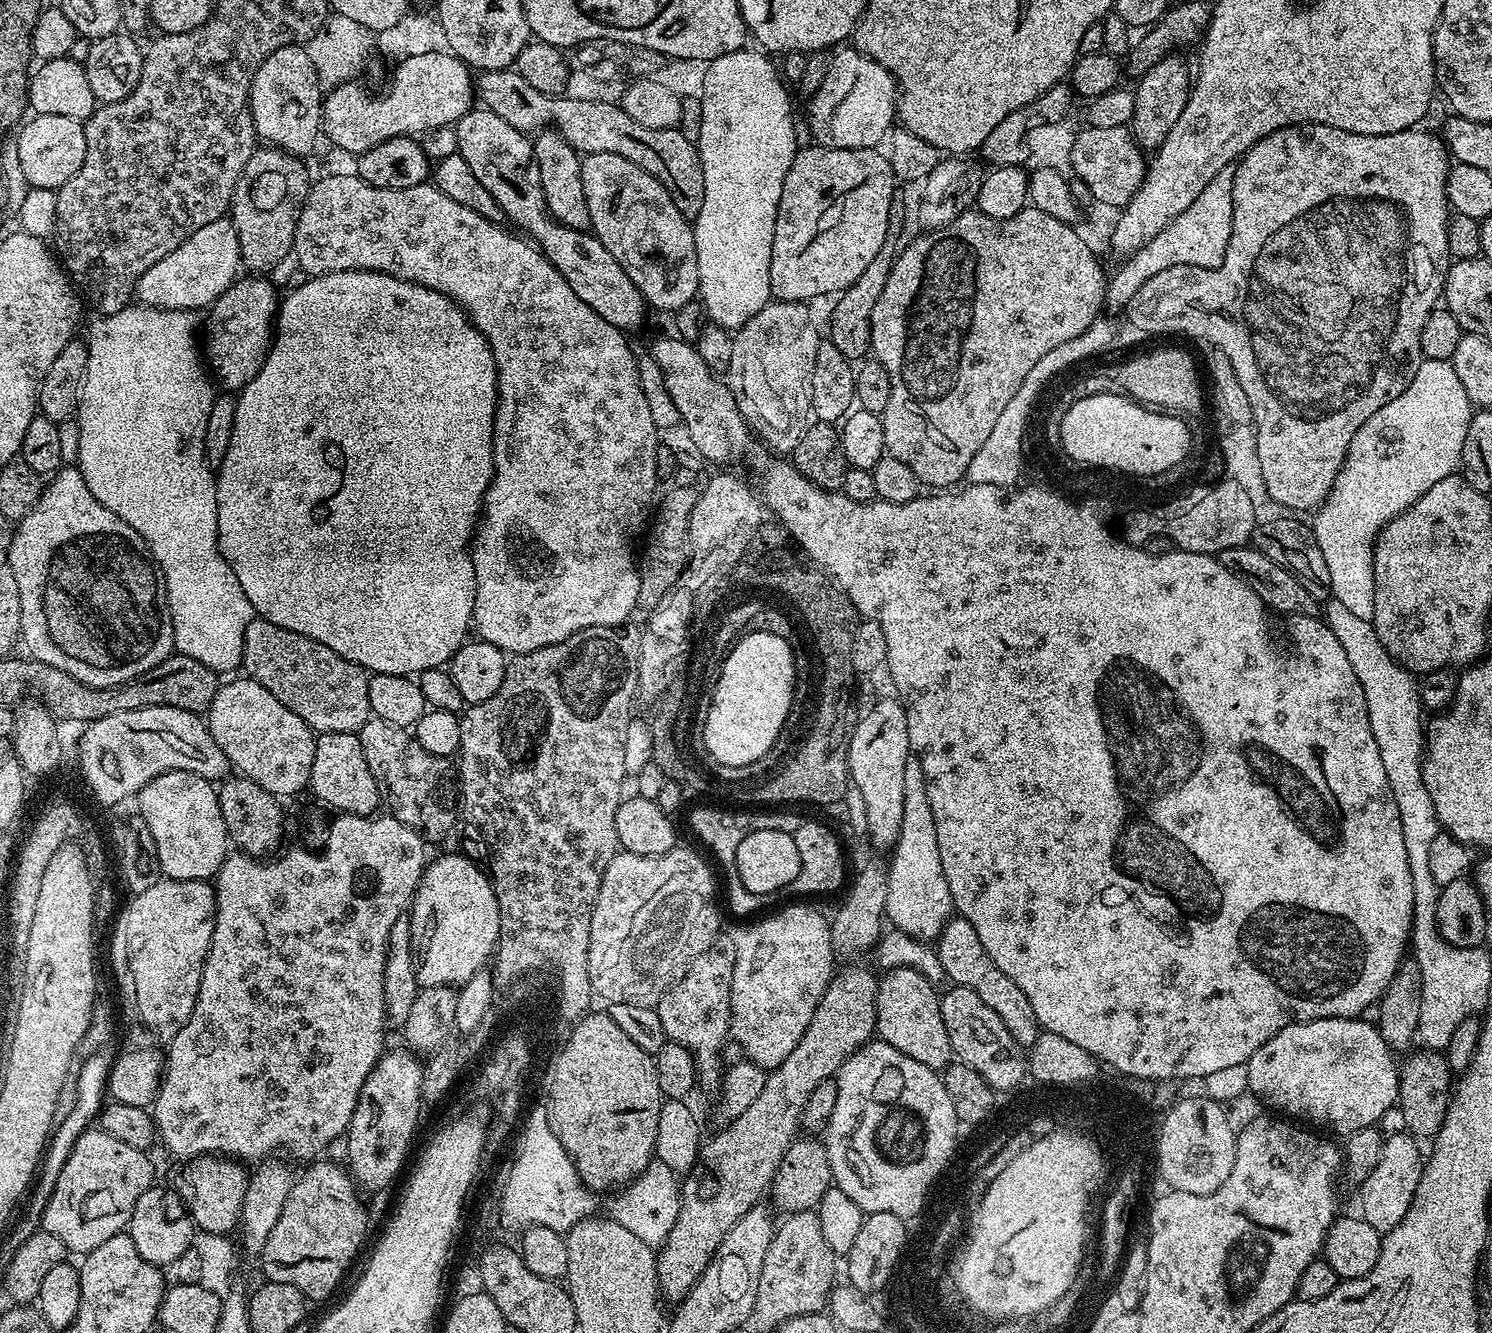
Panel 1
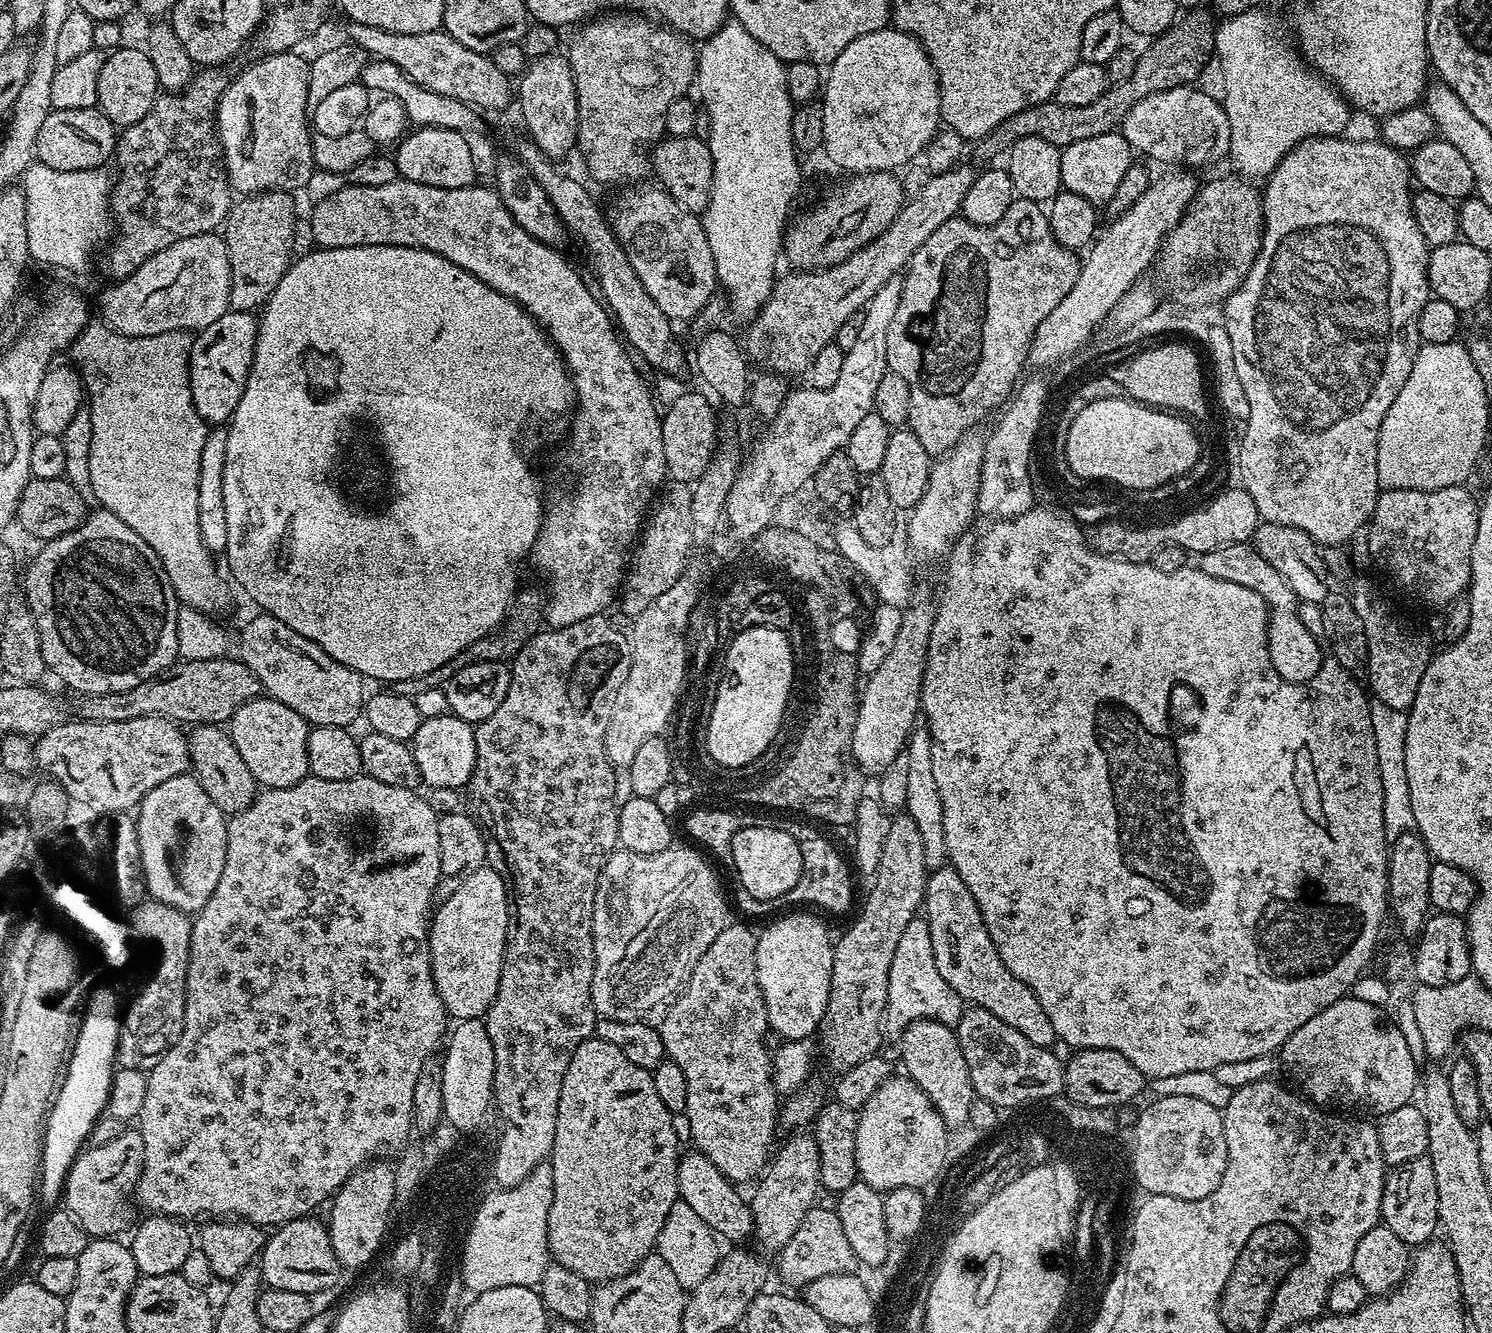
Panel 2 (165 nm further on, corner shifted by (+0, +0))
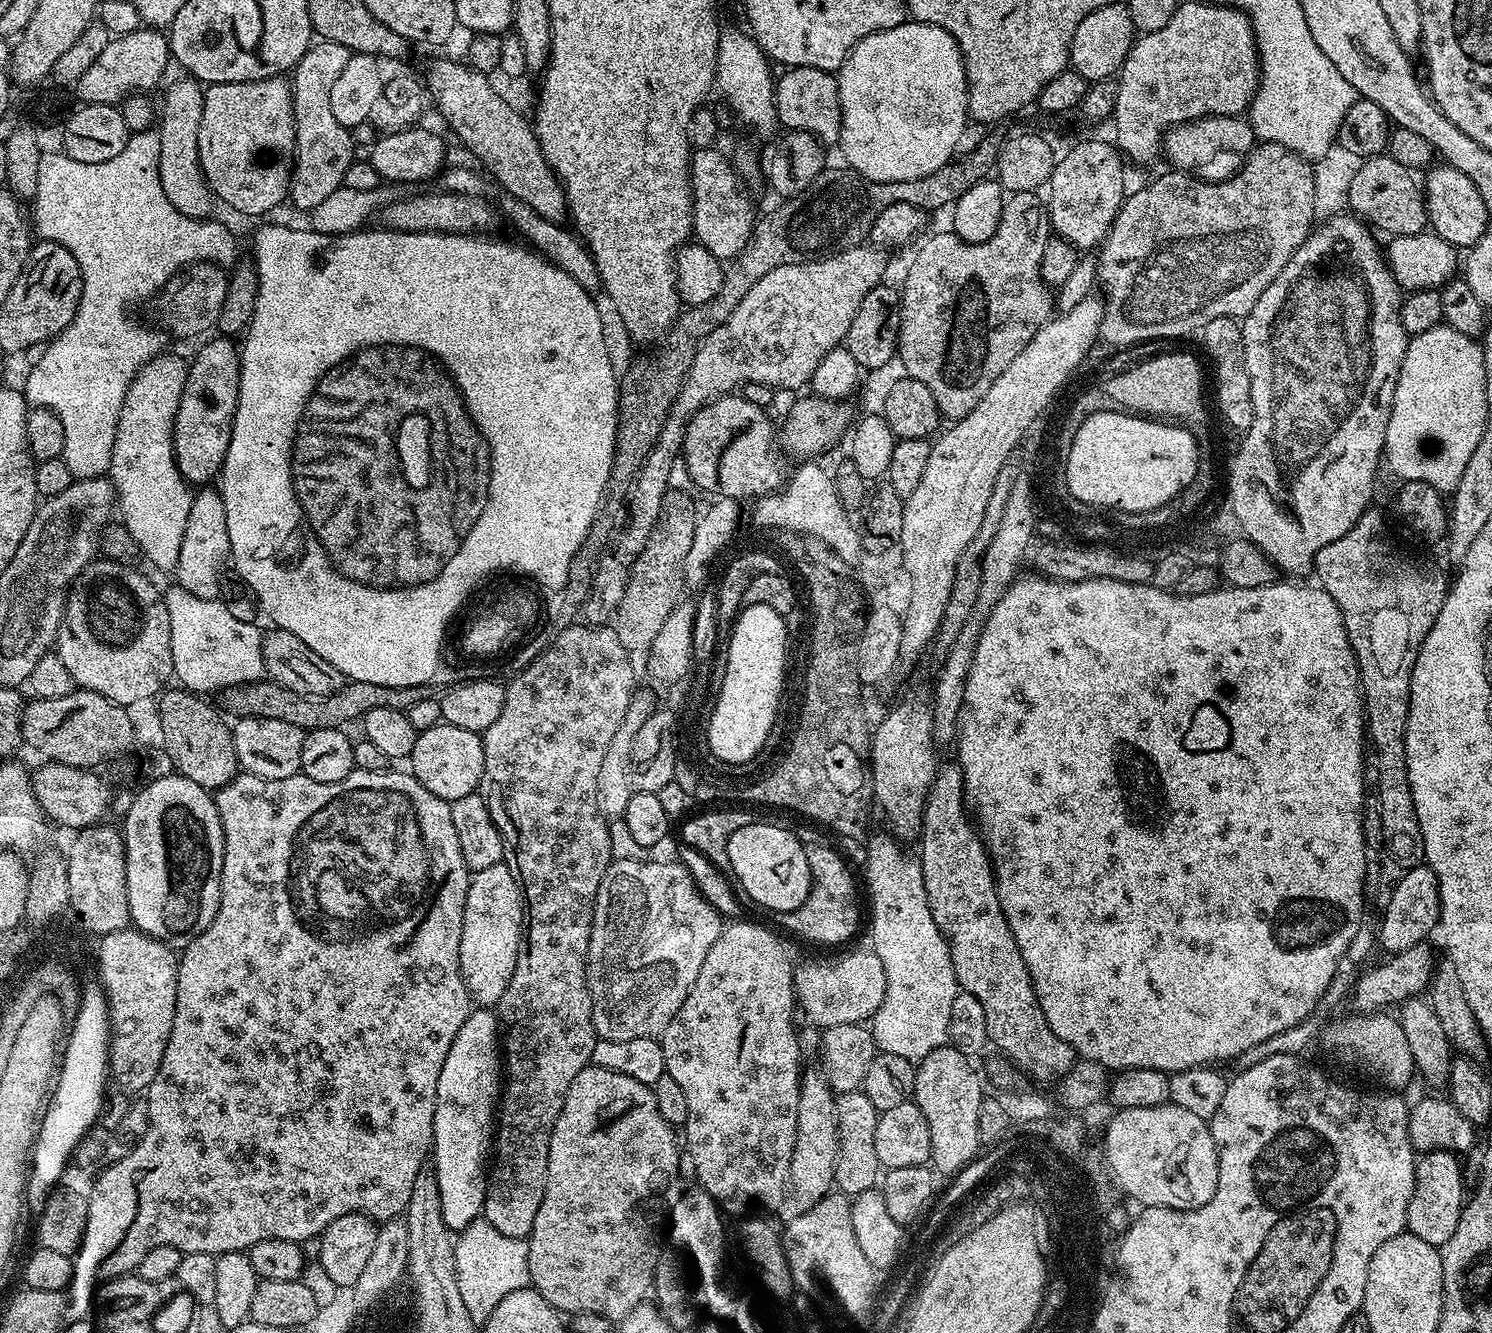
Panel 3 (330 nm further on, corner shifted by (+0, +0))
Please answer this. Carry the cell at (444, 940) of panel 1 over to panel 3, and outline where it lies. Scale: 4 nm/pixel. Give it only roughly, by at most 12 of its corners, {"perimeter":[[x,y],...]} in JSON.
{"perimeter":[[501,862],[468,881],[458,958],[466,990],[499,1005],[524,931]]}

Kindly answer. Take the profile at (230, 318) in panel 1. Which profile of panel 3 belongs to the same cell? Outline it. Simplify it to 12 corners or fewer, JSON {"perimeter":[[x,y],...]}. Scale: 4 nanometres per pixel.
{"perimeter":[[215,338],[191,357],[174,418],[176,469],[219,477],[240,389],[240,354]]}

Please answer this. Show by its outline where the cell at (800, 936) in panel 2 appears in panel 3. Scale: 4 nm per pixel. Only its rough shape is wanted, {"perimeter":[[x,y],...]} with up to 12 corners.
{"perimeter":[[875,952],[795,969],[796,1003],[820,1030],[882,1006]]}

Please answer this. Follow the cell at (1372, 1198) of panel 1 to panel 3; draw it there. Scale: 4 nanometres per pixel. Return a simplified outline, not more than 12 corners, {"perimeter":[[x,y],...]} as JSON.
{"perimeter":[[1454,1152],[1417,1159],[1406,1228],[1450,1242],[1466,1199]]}

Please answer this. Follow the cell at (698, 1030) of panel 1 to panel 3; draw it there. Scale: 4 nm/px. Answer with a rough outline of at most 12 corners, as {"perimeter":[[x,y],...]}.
{"perimeter":[[721,927],[659,1037],[686,1156],[775,1213],[798,1138],[794,963]]}

